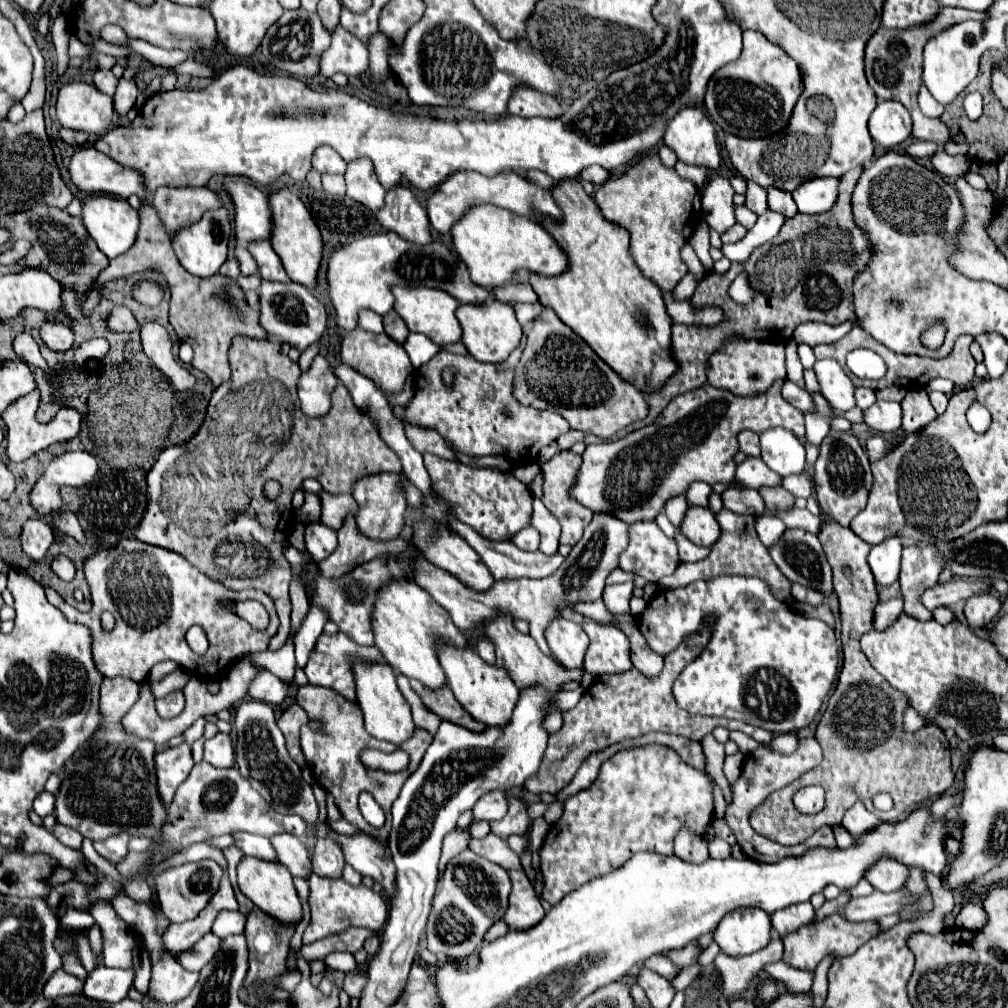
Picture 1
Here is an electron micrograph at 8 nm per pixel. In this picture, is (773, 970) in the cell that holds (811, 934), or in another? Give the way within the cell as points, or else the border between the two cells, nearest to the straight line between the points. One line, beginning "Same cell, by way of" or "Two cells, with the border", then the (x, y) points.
Two cells, with the border (782, 961), (788, 964), (788, 966), (792, 966), (792, 968), (797, 968), (798, 970), (814, 971)

